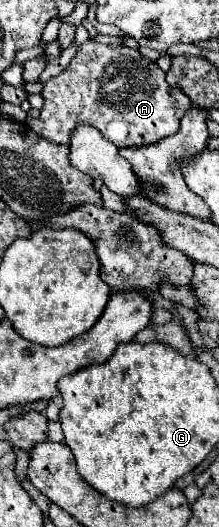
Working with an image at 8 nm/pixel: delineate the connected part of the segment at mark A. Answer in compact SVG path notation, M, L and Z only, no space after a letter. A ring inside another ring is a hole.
M86 41L78 47L78 53L72 57L70 65L56 77L48 79L42 89L44 107L40 109L40 119L28 121L30 129L34 129L40 137L50 139L54 143L70 143L72 131L78 125L92 125L96 127L104 139L112 141L116 147L138 147L156 143L168 135L174 135L180 119L192 107L188 97L180 93L180 89L170 89L164 71L152 63L144 61L144 57L126 45L100 45L96 41Z

